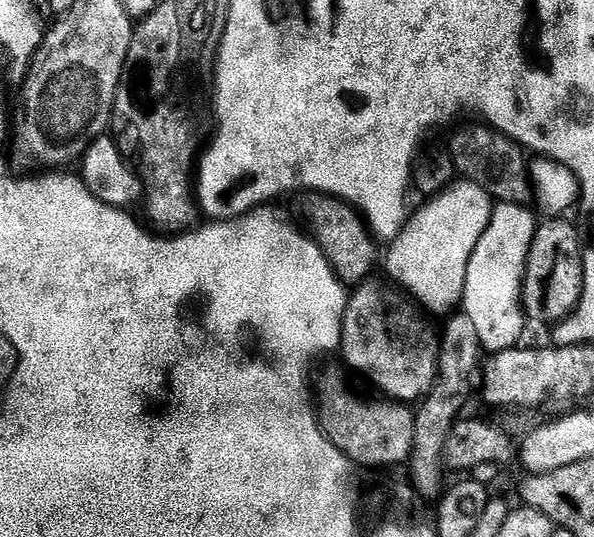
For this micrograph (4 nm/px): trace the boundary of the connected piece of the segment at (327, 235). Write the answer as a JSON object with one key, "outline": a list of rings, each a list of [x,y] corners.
{"outline":[[[317,196],[312,199],[314,202],[309,206],[309,226],[311,231],[311,237],[318,246],[321,247],[323,253],[325,253],[325,259],[333,265],[333,271],[337,273],[337,277],[341,279],[342,283],[360,284],[370,277],[369,274],[373,270],[373,261],[378,261],[379,250],[375,245],[374,239],[371,237],[371,231],[368,226],[365,225],[360,214],[357,213],[352,207],[346,205],[345,202],[338,201],[337,198],[330,198],[328,196]]]}

